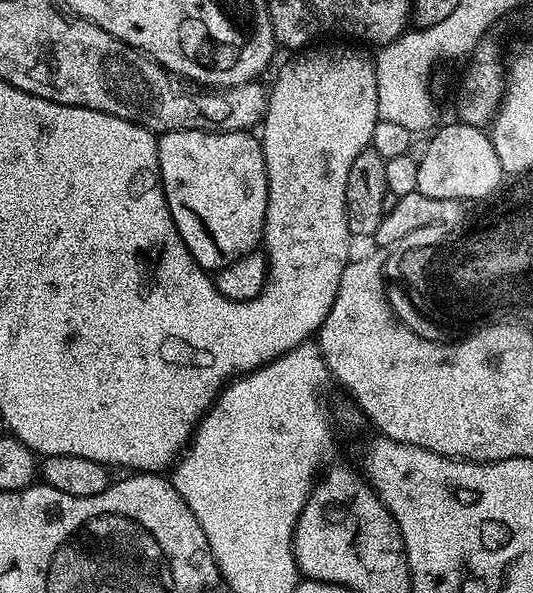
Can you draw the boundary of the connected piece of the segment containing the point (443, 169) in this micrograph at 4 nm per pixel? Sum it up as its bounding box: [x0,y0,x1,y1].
[416,122,506,202]

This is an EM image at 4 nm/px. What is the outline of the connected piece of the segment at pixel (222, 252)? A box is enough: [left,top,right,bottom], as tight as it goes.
[156,130,268,270]

